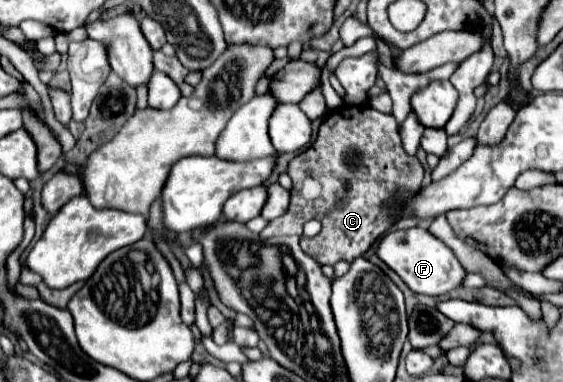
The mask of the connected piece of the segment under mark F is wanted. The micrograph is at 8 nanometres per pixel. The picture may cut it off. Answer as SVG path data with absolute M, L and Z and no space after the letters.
M420 226L386 232L378 242L376 254L386 266L390 266L404 280L404 284L412 292L418 292L418 294L428 294L428 296L446 294L458 288L466 274L466 270L462 268L454 252L442 240L438 240L436 236L432 236L428 230Z

